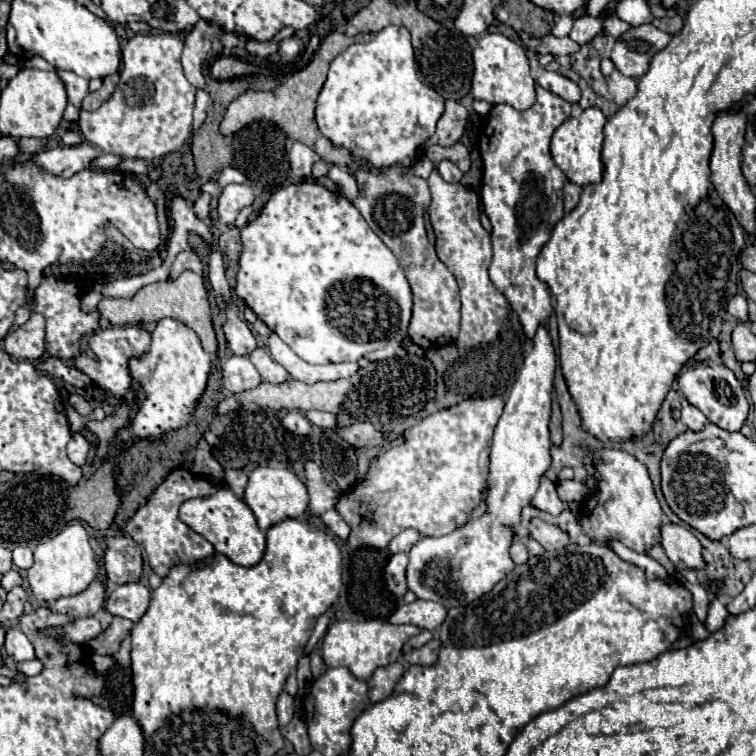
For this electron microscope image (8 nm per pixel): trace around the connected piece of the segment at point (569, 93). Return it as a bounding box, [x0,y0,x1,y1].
[538,70,580,102]

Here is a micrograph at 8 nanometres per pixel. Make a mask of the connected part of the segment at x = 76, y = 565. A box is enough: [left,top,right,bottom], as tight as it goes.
[28,520,98,602]

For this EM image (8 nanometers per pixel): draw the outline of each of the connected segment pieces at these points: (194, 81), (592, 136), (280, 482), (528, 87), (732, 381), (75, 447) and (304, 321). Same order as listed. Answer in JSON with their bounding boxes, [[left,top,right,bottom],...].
[[182,20,220,88],[550,108,606,186],[244,466,308,530],[472,34,536,110],[680,360,748,432],[68,432,88,466],[236,182,412,364]]

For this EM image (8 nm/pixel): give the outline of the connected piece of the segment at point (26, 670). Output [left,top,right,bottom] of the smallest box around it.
[16,660,42,676]

